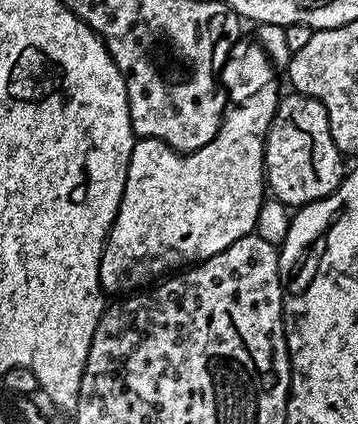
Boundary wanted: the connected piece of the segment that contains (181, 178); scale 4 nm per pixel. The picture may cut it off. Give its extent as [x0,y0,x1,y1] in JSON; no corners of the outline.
[100,44,282,295]

